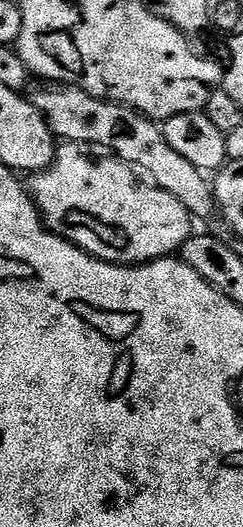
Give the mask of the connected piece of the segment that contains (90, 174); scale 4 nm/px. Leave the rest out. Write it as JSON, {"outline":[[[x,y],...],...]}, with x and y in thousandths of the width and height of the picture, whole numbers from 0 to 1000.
{"outline":[[[255,269],[218,311],[132,334],[128,368],[202,436],[280,454],[362,484],[387,484],[395,491],[502,503],[576,503],[741,478],[745,467],[798,444],[802,417],[737,380],[704,374],[704,366],[609,345],[576,347],[564,338],[568,326],[477,294],[403,290],[354,271]]]}

